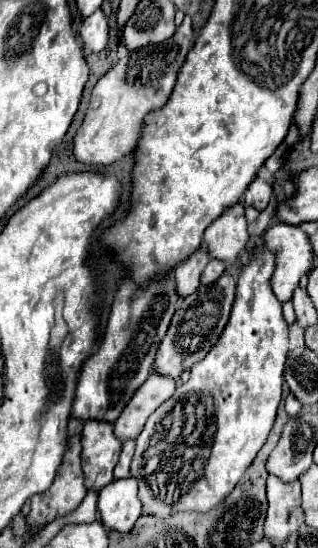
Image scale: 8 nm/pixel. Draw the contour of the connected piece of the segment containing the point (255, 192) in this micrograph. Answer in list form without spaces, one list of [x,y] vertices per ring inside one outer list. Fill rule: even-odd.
[[[254,178],[254,182],[244,192],[244,204],[254,206],[256,210],[264,210],[272,200],[272,186],[262,178]]]

